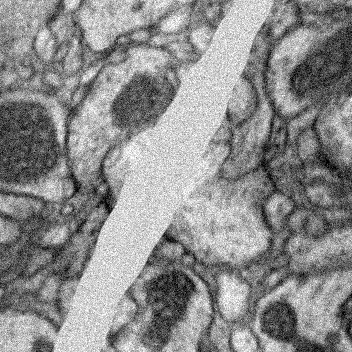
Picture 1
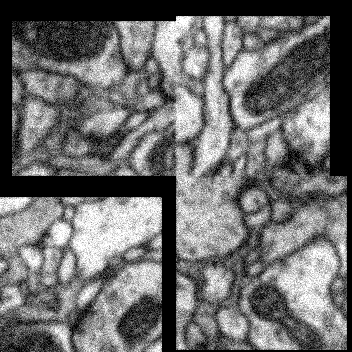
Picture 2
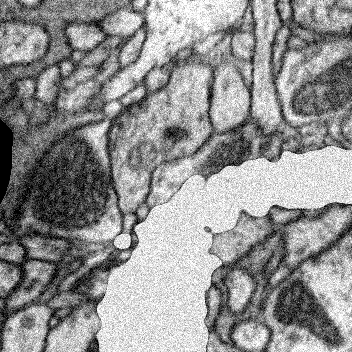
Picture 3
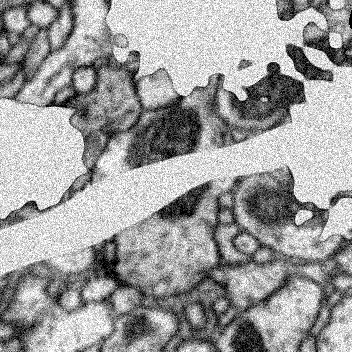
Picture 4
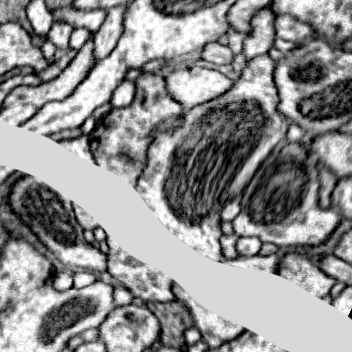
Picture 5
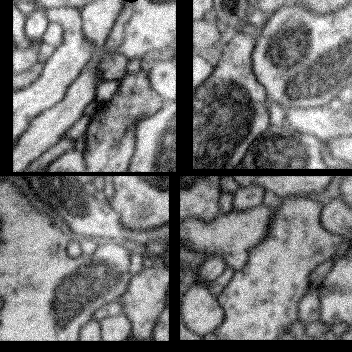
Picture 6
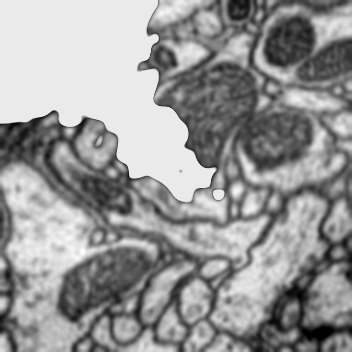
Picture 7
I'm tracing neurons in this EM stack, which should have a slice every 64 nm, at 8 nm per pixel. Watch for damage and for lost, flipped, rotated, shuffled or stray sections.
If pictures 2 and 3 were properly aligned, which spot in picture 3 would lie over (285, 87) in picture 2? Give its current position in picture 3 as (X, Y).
(335, 93)

